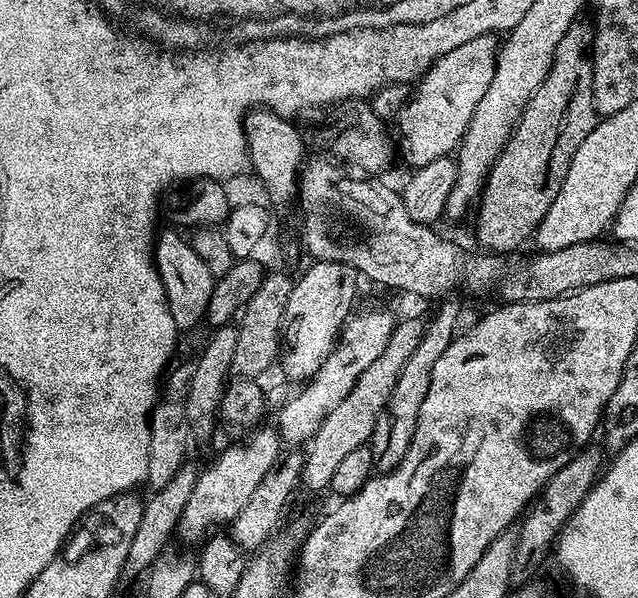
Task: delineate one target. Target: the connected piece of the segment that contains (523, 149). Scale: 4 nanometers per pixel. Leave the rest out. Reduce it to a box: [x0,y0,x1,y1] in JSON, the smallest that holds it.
[477,18,594,253]

